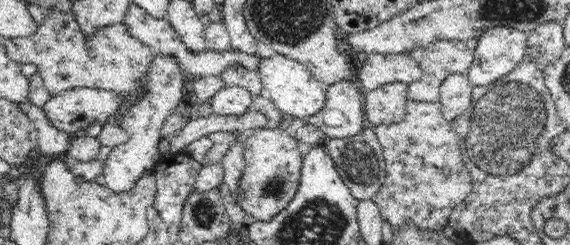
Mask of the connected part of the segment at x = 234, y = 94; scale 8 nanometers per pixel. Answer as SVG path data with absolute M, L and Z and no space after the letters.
M227 86L210 99L217 115L242 116L253 111L254 96L238 86Z

